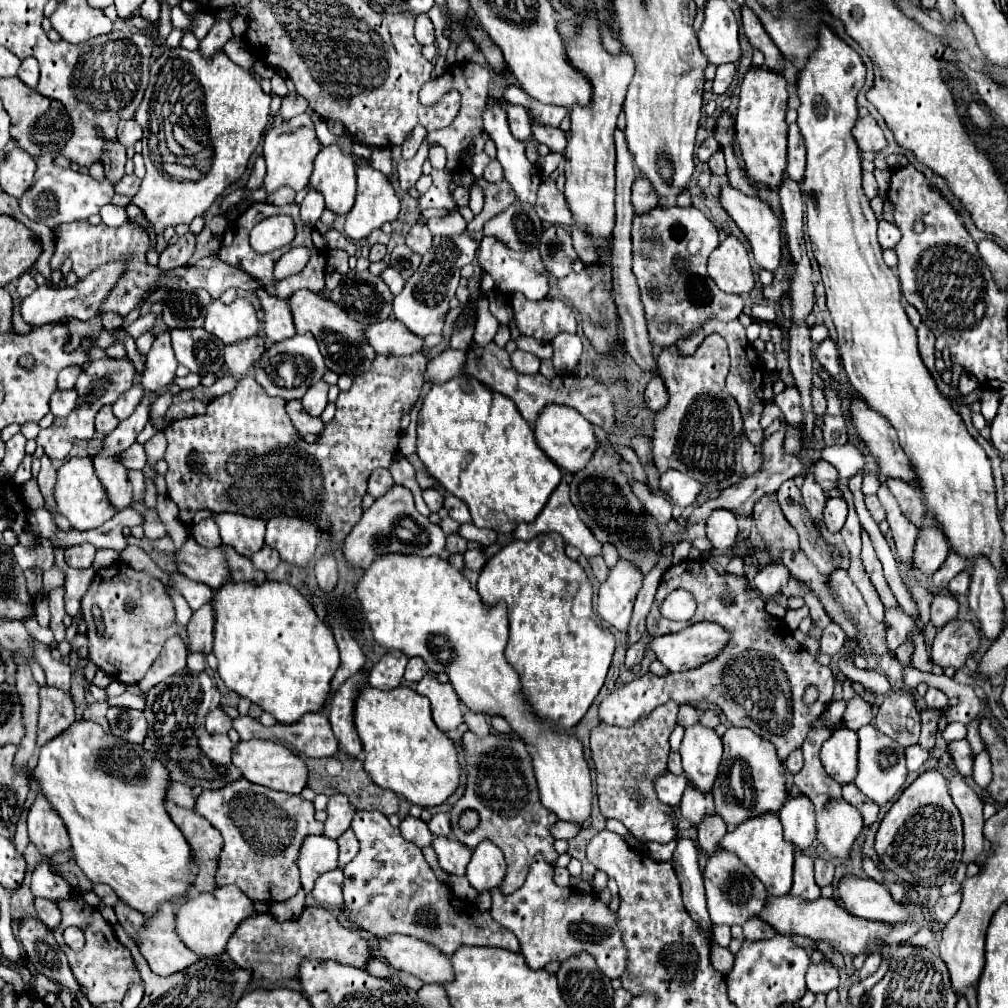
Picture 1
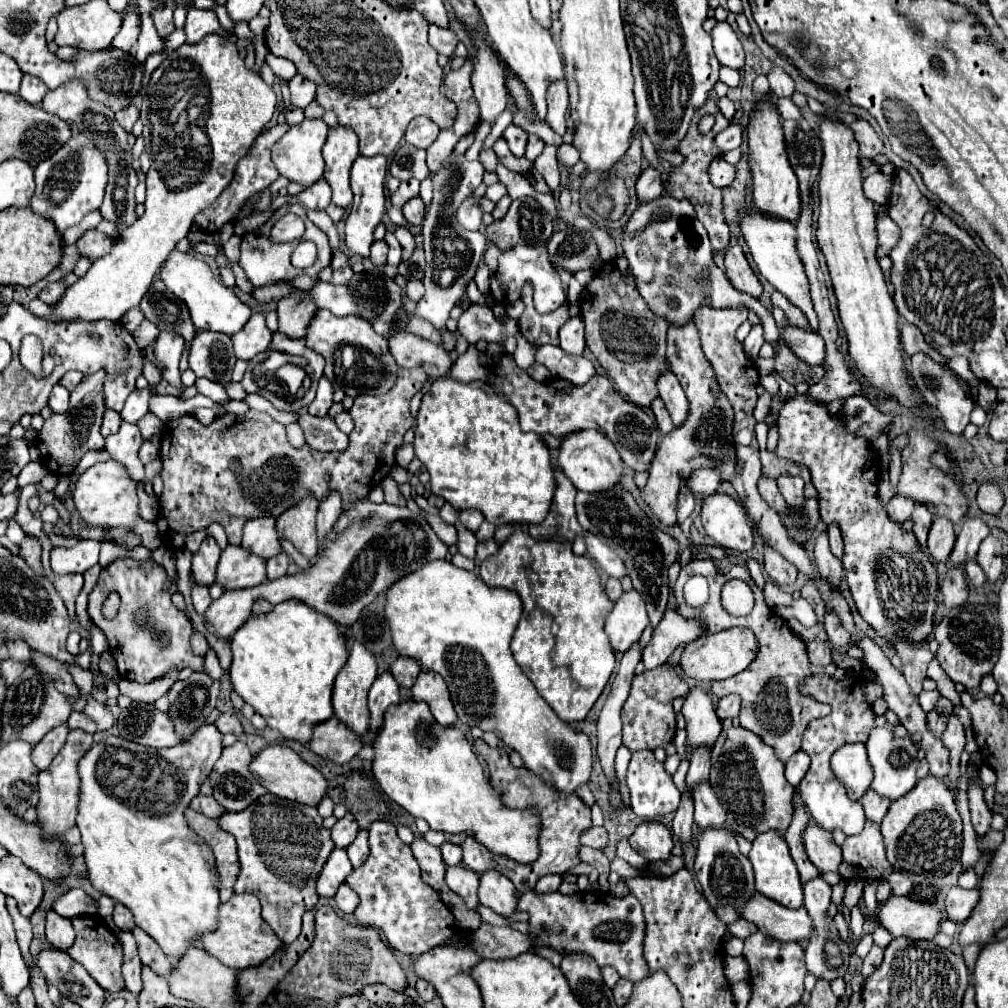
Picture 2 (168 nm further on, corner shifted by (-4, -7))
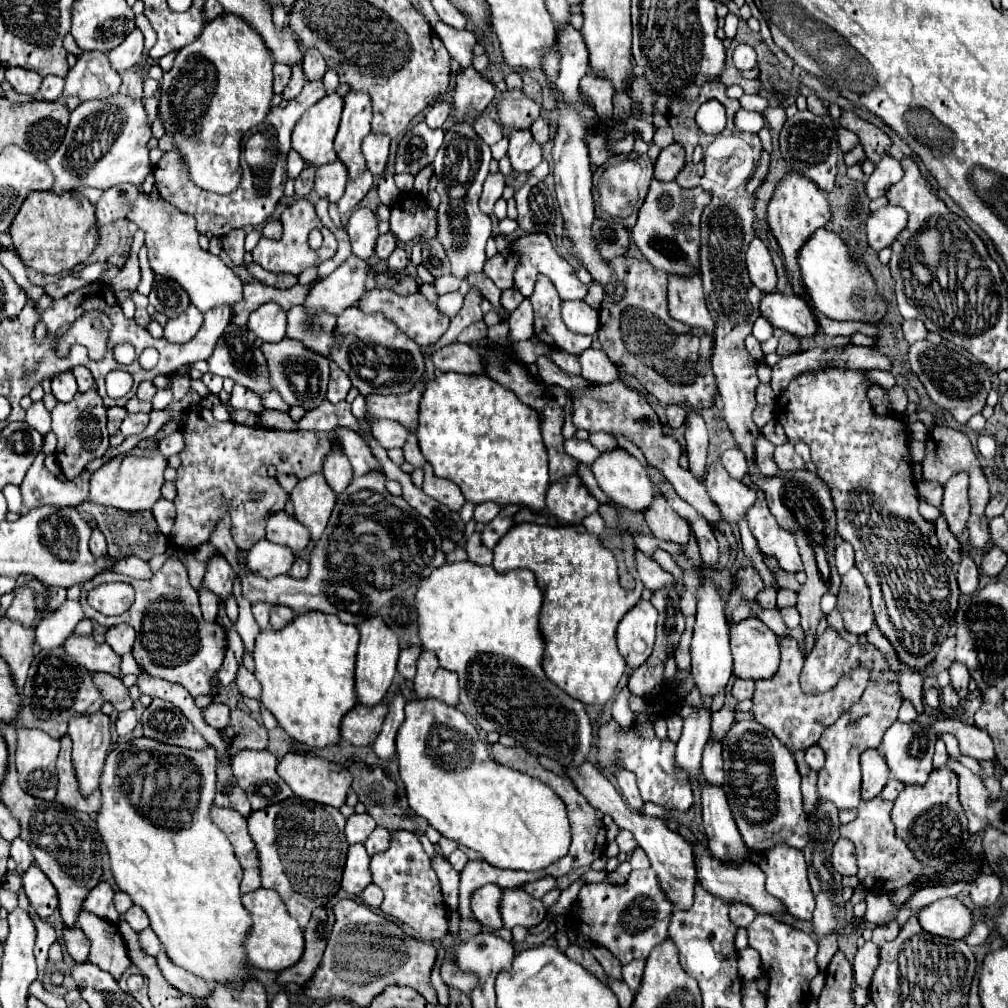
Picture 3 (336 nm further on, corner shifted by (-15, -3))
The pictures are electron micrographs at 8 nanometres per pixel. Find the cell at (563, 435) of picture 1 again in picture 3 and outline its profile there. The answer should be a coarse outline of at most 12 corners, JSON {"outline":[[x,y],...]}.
{"outline":[[616,447],[592,463],[598,487],[644,511],[654,485],[636,457]]}

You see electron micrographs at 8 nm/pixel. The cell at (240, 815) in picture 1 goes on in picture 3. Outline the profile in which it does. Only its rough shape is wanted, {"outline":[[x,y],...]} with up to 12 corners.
{"outline":[[294,795],[252,811],[262,887],[302,929],[340,889],[336,807]]}

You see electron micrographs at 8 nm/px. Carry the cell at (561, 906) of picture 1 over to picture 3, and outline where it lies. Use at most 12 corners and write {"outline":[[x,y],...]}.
{"outline":[[652,869],[587,883],[578,925],[622,965],[666,941]]}

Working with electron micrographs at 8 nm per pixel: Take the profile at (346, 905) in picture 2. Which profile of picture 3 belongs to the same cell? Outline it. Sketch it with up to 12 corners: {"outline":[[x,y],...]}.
{"outline":[[378,885],[368,887],[358,895],[364,905],[378,909],[382,893]]}

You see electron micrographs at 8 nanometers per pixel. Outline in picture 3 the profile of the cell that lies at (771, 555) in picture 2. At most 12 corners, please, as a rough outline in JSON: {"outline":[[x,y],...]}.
{"outline":[[760,493],[746,515],[760,551],[782,569],[802,571],[792,533],[784,531]]}

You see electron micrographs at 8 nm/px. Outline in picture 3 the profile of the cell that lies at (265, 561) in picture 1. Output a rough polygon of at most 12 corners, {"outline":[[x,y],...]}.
{"outline":[[296,557],[292,569],[288,571],[290,577],[306,577],[308,563]]}

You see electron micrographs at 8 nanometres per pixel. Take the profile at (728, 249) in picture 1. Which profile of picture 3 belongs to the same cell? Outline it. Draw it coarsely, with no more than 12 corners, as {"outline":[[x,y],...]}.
{"outline":[[758,237],[746,251],[752,283],[760,291],[776,289],[776,269]]}

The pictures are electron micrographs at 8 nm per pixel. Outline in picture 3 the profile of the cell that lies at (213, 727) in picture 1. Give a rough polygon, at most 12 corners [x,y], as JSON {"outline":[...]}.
{"outline":[[116,743],[98,831],[168,957],[242,985],[218,755]]}

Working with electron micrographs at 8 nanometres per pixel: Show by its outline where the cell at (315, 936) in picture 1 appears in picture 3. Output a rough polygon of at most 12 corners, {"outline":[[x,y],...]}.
{"outline":[[340,899],[310,999],[368,1007],[388,985],[436,1005],[432,943]]}

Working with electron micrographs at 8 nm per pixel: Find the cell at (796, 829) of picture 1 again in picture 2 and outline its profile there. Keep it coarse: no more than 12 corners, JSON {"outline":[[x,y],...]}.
{"outline":[[817,825],[803,833],[805,849],[819,873],[843,863],[833,835]]}

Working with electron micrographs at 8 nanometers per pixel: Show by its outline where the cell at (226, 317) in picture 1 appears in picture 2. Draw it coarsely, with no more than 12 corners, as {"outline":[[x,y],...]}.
{"outline":[[177,247],[159,277],[199,331],[235,335],[251,309]]}

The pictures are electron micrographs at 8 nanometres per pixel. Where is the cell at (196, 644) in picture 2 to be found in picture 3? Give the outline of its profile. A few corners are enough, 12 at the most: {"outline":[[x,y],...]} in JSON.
{"outline":[[198,589],[204,621],[214,623],[218,615],[218,597]]}

